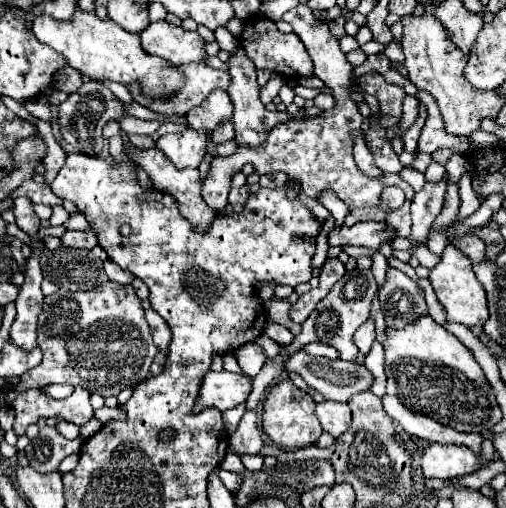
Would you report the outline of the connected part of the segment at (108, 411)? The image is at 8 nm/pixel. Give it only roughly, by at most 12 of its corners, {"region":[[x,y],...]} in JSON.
{"region":[[103,406],[95,410],[95,416],[101,424],[121,418],[121,406],[115,408]]}

